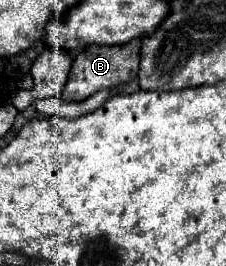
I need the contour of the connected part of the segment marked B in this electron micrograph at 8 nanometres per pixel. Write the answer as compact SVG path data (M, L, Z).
M131 40L123 46L87 46L73 62L69 82L61 92L61 98L67 102L81 102L103 88L111 88L137 78L137 60L139 60L141 40Z

